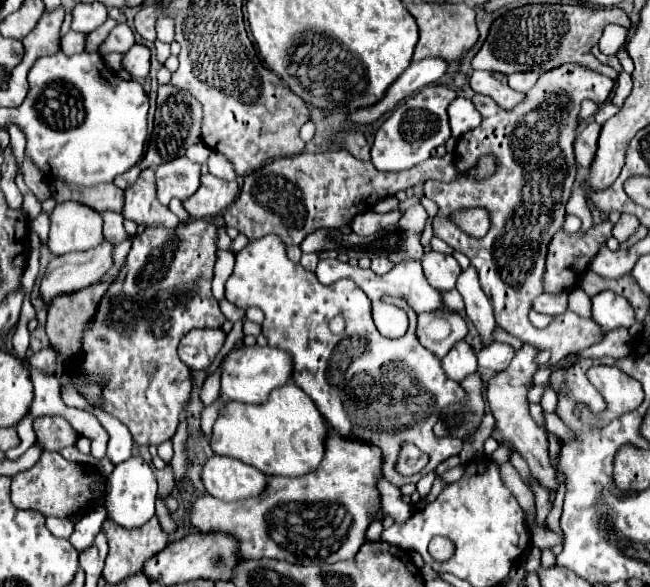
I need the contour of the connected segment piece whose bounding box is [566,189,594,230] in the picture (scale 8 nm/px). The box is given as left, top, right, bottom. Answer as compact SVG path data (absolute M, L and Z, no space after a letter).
M573 189L572 194L566 204L566 213L579 216L579 218L581 218L581 228L583 228L583 230L589 230L589 228L591 228L591 226L594 224L587 204L587 198L576 189Z

